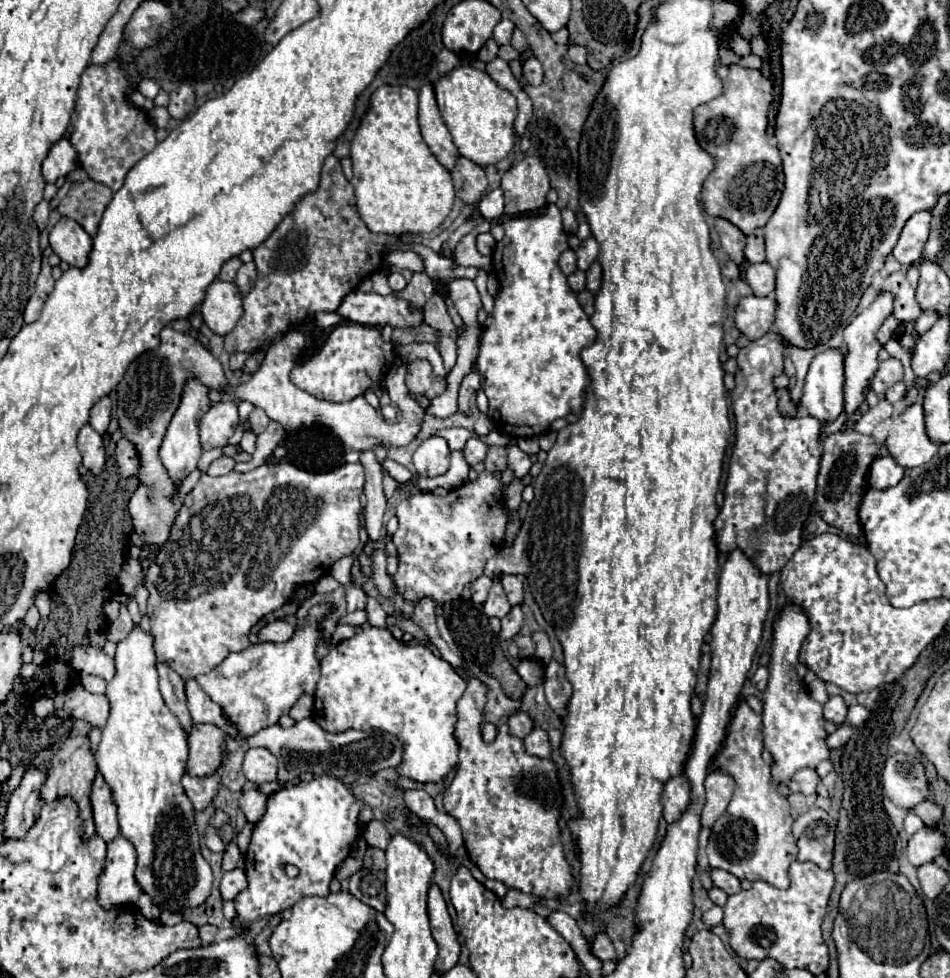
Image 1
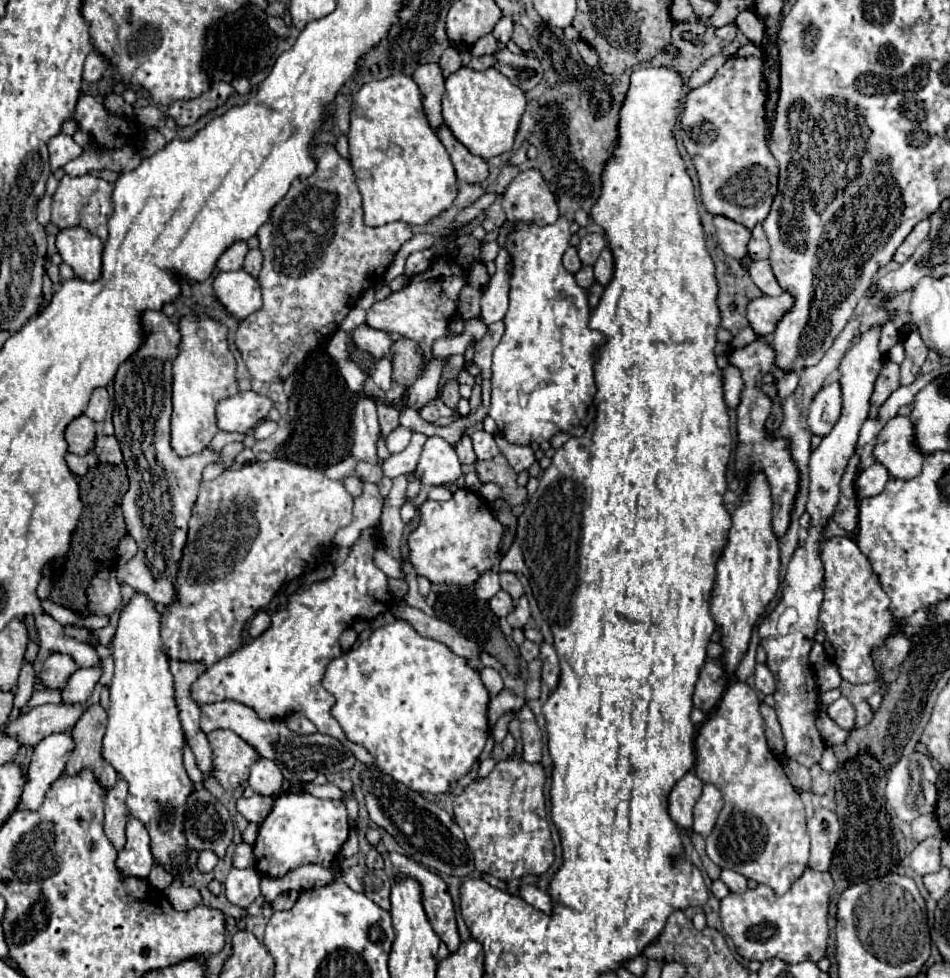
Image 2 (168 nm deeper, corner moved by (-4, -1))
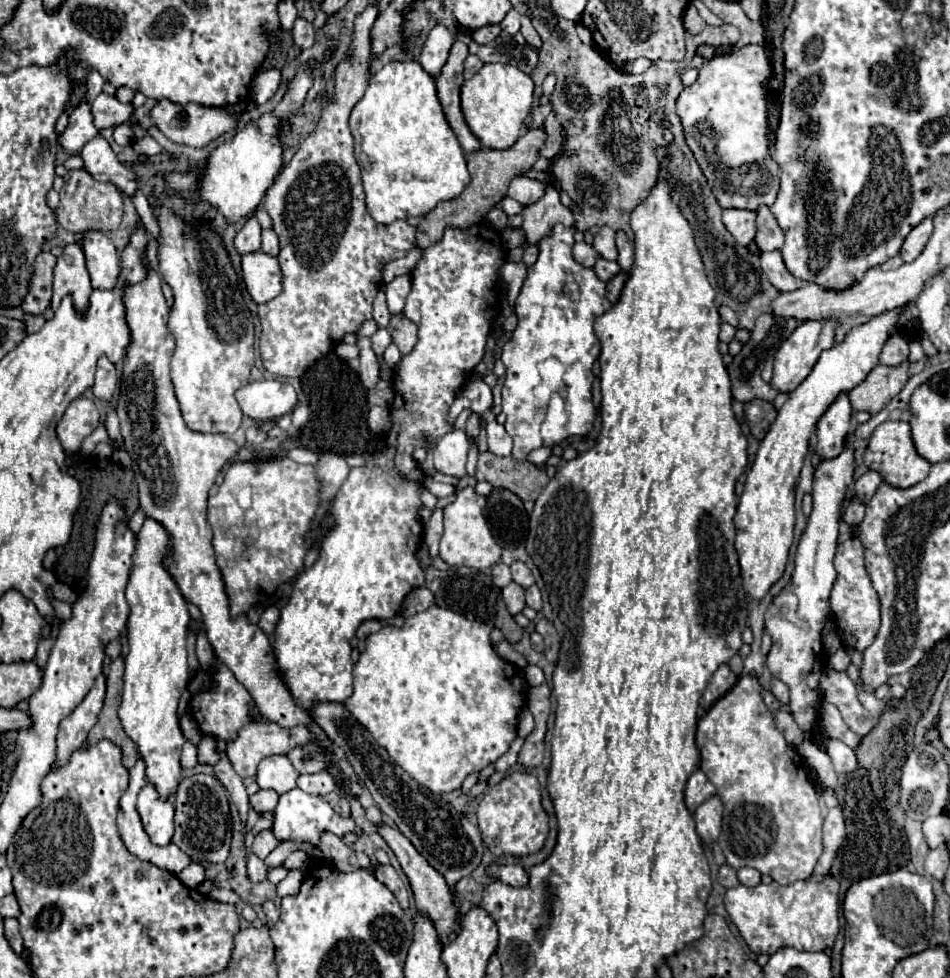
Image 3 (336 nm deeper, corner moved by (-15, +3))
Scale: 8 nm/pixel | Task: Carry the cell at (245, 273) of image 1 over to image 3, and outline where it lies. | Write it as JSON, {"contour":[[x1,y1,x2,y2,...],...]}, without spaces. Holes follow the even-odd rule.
{"contour":[[273,228,263,230,263,246,261,246,261,250,267,252,267,254,273,254,273,256,279,254,279,238,277,238]]}

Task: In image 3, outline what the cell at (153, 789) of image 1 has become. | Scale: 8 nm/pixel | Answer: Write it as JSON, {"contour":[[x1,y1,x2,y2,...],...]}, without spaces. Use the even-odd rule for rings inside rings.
{"contour":[[145,518,137,534,133,568,125,590,125,598,131,608,127,620,129,654,125,658,125,688,119,708,119,718,127,736,137,744,139,756,147,762,147,782,157,788,161,798,173,796,183,778,179,760,185,738,179,728,177,704,189,680,185,644,191,620,187,600,163,566,167,546,169,532,153,518]]}

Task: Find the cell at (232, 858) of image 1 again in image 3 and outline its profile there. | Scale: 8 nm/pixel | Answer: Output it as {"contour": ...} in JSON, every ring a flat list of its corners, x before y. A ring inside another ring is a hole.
{"contour":[[263,830,253,838,253,846,251,852,257,854,259,858,267,858,271,850,275,850,275,846,279,844,279,840,275,838,275,834,271,834,271,830]]}

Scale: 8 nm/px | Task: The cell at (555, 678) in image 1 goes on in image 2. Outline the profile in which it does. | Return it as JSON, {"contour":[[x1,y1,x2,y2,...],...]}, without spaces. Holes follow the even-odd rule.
{"contour":[[542,642,540,644,540,658,542,658,542,682,550,690,556,690,556,686,560,682,560,662,558,662,554,646]]}

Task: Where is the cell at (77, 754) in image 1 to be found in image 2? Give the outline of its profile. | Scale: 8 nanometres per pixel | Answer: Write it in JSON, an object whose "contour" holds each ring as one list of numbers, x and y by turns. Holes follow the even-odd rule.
{"contour":[[102,706,88,708,70,732,74,740,74,750,66,764,64,776,76,776,80,774,80,770,90,768,94,772,94,778,100,782,102,790,110,790,116,784,118,774,102,758,102,752,100,752,104,730,106,730,104,708]]}

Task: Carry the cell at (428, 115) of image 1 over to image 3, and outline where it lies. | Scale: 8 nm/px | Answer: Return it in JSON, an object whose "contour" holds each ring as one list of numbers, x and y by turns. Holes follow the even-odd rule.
{"contour":[[439,24,431,30,431,34,427,36,427,42,423,44,423,54,419,58,421,66,435,78,439,76,443,64,447,62,447,54,451,50,451,44,455,42,455,38,451,36,451,32]]}

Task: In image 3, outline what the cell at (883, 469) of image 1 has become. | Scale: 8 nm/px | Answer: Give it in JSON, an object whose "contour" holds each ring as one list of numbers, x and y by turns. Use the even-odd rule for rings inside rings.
{"contour":[[867,470,861,478,855,480,855,498,859,498,859,502,867,504,869,498,875,494,875,490,879,488,879,484,883,482,881,474,873,472,873,470]]}

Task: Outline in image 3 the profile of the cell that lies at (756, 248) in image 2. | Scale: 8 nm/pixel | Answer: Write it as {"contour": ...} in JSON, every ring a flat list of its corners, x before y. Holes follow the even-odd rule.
{"contour":[[759,206,757,210,757,236,755,244,759,246,761,252,771,252,779,250,783,246,783,230,775,222,775,216,771,214,769,206]]}

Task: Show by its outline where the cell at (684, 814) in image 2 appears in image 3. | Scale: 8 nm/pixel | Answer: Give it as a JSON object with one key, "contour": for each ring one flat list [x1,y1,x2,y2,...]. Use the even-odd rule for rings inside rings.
{"contour":[[695,770,689,776,687,788,685,788,685,804,687,804,689,812,695,812,697,806,703,804,713,794,715,794,715,786,707,780,707,776,701,770]]}

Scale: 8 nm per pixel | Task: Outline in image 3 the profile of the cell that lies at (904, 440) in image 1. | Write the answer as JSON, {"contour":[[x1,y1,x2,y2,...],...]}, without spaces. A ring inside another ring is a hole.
{"contour":[[883,422,879,424,873,434,869,436,869,444,867,444,867,450,863,454,863,462,869,470,875,470,881,474,881,478,891,484,891,486,899,486,899,488,909,488,909,486,915,486,919,484,923,478,927,478,929,470,931,470,931,464,921,458,913,446,913,440,911,440,911,426,907,422]]}

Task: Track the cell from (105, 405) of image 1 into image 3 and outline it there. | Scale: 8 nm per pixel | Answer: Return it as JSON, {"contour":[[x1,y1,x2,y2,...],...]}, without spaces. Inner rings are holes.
{"contour":[[101,356,97,360,97,374,95,374,95,384,93,384,93,394,101,400,111,402,115,390,117,390,115,364,109,362,107,356]]}

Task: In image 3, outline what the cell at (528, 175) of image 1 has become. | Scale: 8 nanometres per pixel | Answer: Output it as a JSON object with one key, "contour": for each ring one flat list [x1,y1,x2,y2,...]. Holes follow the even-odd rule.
{"contour":[[549,186,539,202,525,206,523,210,521,228,525,232,527,244,537,244,539,238,547,238,547,234,551,234,555,224,575,226,575,218,573,212,561,204,557,188]]}

